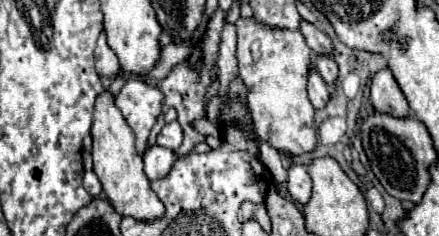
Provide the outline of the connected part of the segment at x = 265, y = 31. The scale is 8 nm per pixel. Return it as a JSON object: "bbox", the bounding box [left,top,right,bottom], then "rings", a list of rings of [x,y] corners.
{"bbox":[236,17,316,153],"rings":[[[254,17],[236,21],[240,79],[248,89],[248,107],[256,133],[280,153],[308,153],[316,147],[314,107],[306,95],[310,49],[300,31],[268,27]]]}

